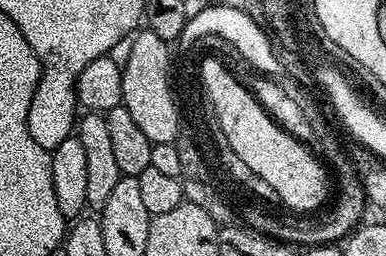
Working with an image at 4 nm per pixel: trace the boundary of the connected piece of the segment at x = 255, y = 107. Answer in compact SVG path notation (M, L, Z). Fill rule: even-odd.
M216 56L205 57L198 77L203 97L212 106L216 123L221 126L226 140L250 171L274 188L277 199L281 203L284 201L292 209L290 211L316 212L314 210L323 204L328 194L328 186L330 194L330 178L328 174L324 175L326 170L321 159L315 154L316 159L307 145L288 134L219 60Z

